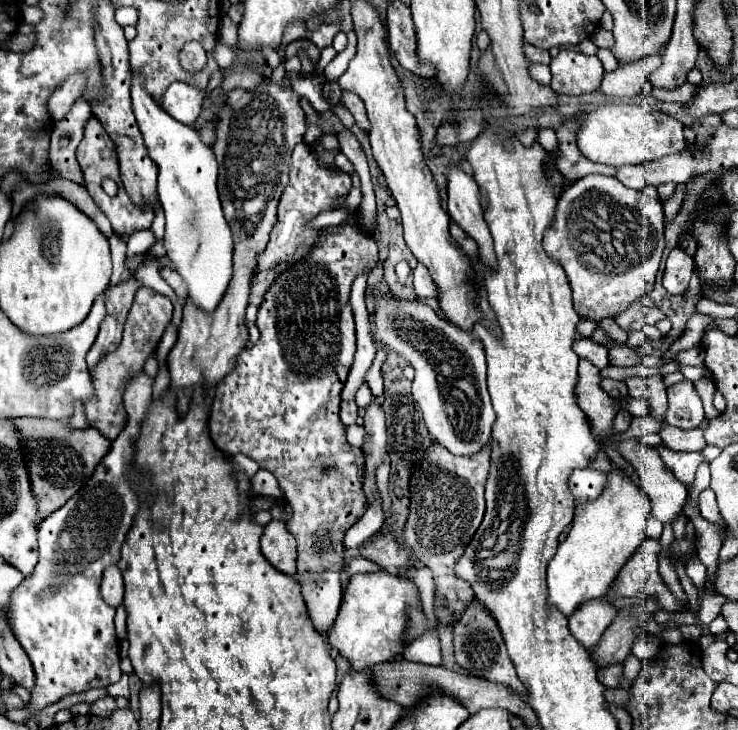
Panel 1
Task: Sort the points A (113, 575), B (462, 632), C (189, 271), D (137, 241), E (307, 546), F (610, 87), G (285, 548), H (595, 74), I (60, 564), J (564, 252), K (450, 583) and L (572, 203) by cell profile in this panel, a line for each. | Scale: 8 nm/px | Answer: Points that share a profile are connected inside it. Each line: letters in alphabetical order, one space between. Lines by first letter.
A
B
C
D
E
F
G
H
I
J L
K

